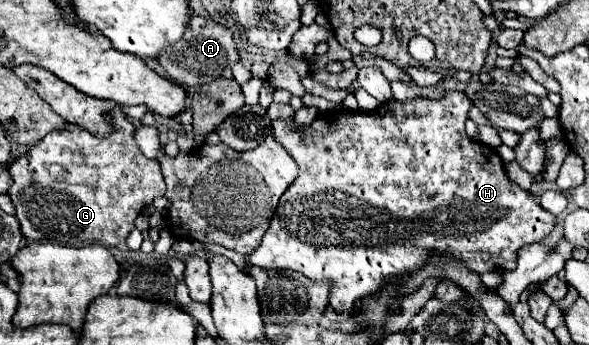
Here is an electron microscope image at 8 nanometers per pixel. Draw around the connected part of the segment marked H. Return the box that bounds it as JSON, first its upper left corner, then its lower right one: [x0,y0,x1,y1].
[247,91,555,313]

